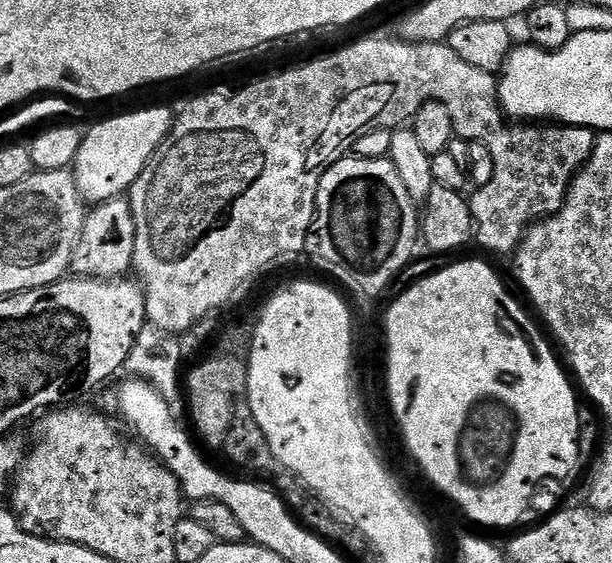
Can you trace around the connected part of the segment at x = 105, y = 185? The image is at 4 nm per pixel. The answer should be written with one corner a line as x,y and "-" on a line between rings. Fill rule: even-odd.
140,109
137,113
120,113
117,117
108,117
98,122
92,130
87,130
82,147
78,147
76,164
70,170
85,202
95,207
103,201
124,197
138,175
142,175
154,151
164,142
165,135
172,129
173,120
173,110

